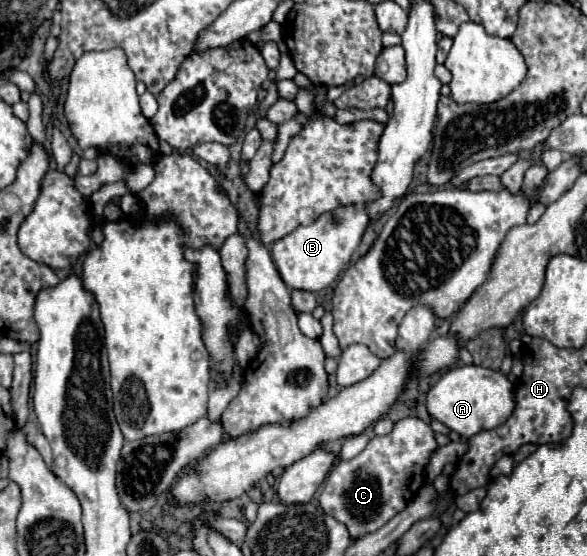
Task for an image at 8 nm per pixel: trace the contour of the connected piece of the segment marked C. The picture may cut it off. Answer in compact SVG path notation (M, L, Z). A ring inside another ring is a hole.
M403 418L395 422L387 436L375 436L367 448L351 460L339 460L323 486L319 504L325 514L347 524L353 540L377 532L395 514L407 508L413 494L423 486L425 466L437 450L433 430L419 418Z

